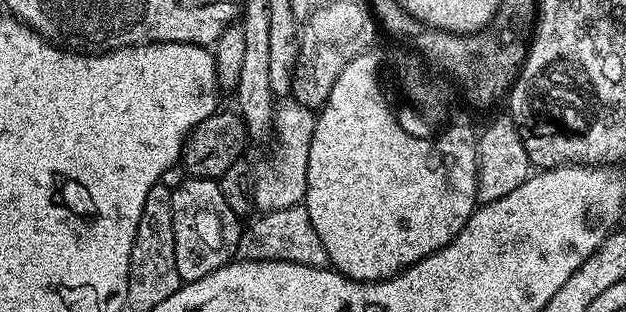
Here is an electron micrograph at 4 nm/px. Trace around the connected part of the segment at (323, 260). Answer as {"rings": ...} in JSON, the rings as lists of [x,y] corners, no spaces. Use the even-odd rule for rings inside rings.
{"rings":[[[304,204],[254,216],[242,228],[236,256],[242,261],[282,261],[316,269],[324,269],[329,265],[327,251],[315,227],[311,227],[311,215],[307,215]]]}

